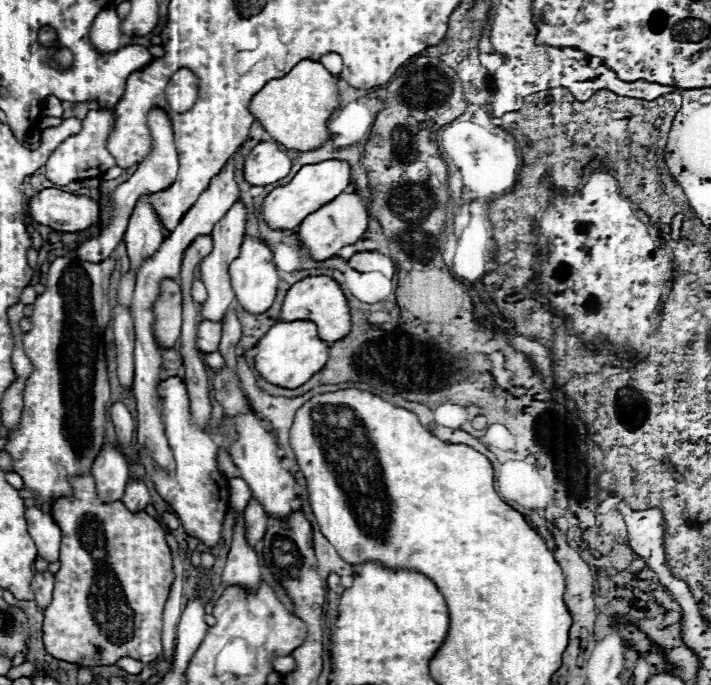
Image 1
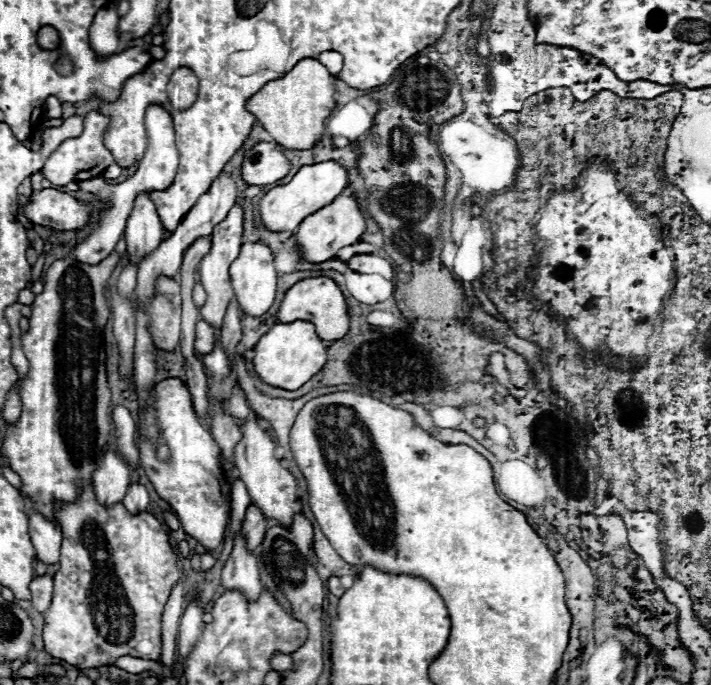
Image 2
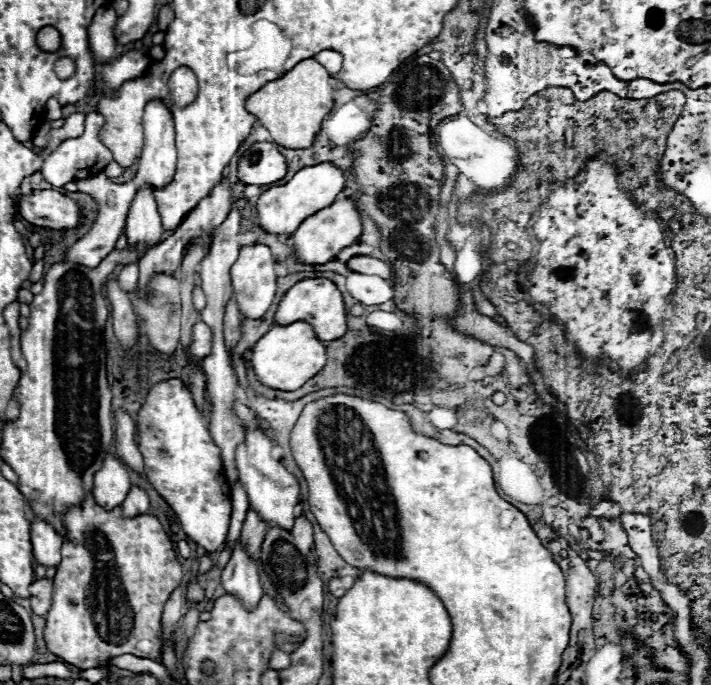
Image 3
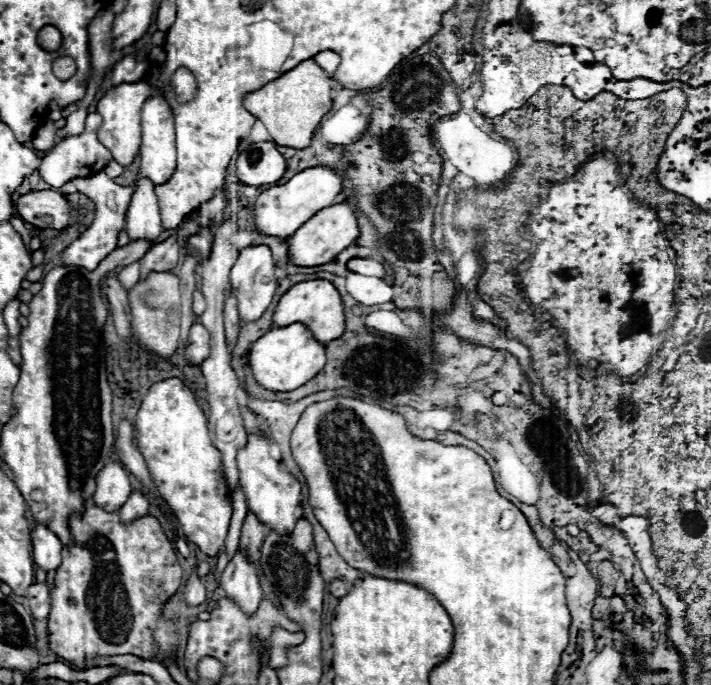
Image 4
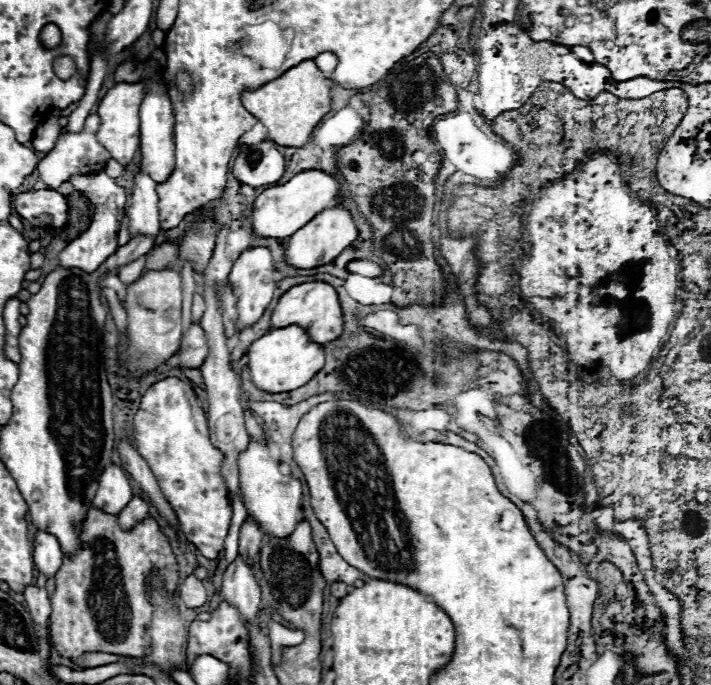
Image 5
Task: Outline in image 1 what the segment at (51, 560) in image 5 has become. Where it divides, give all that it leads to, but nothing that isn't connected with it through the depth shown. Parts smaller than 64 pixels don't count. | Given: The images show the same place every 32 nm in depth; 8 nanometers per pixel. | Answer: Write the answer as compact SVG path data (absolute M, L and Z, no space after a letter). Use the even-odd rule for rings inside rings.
M28 508L26 518L28 518L28 532L38 548L38 556L48 562L56 562L62 540L62 532L58 524L38 508Z

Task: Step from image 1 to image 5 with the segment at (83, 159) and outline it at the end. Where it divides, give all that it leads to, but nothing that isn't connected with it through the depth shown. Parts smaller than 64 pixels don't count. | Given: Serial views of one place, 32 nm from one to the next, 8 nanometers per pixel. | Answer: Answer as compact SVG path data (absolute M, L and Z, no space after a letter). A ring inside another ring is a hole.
M90 114L86 118L86 124L80 132L64 132L60 134L56 146L52 152L46 154L46 158L40 160L38 164L38 174L40 174L40 180L44 184L48 184L50 188L58 188L60 184L64 184L72 174L94 174L94 172L100 172L106 162L110 160L110 154L104 146L98 144L96 140L96 132L98 132L98 126L100 126L100 118L98 114Z

